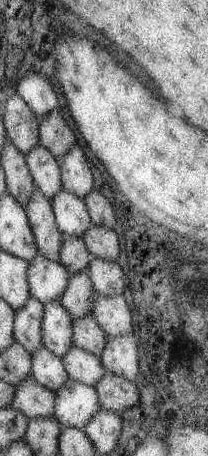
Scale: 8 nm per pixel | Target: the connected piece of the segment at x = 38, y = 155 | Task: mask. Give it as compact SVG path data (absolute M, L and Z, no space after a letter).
M40 143L25 156L34 186L50 200L60 191L61 180L57 159L52 157Z

